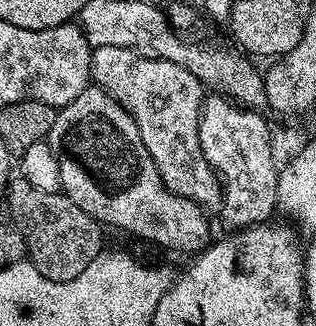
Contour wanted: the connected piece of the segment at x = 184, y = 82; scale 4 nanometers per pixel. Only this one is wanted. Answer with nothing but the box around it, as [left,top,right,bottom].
[91,45,223,213]

